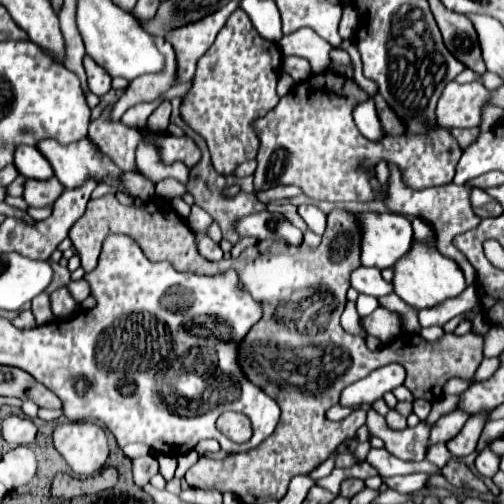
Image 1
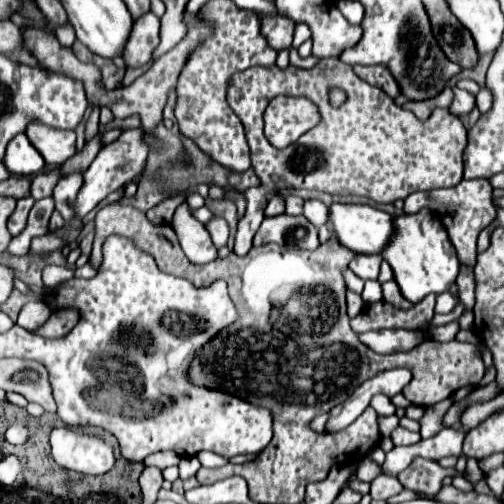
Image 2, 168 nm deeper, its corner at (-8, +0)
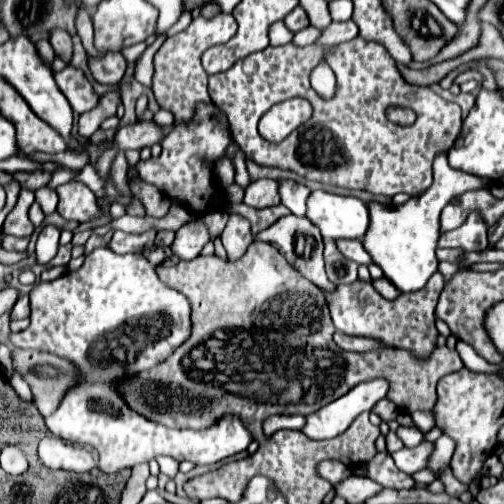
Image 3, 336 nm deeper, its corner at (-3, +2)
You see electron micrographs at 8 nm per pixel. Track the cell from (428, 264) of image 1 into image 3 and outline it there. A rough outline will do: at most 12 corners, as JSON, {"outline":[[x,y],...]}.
{"outline":[[435,156],[435,180],[399,206],[369,202],[371,260],[401,290],[437,272],[439,214],[487,180]]}

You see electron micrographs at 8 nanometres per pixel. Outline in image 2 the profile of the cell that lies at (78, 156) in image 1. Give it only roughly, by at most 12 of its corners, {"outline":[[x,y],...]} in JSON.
{"outline":[[30,124],[28,140],[48,166],[76,154],[76,134]]}

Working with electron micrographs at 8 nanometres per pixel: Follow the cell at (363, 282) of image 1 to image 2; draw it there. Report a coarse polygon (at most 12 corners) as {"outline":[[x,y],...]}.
{"outline":[[358,256],[350,262],[362,280],[378,280],[380,256]]}

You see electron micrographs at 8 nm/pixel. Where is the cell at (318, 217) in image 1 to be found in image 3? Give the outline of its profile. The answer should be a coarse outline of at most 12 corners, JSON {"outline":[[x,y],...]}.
{"outline":[[277,180],[281,204],[305,216],[311,190],[293,180]]}

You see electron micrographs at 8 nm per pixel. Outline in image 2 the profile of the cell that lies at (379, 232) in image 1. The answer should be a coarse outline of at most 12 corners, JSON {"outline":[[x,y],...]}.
{"outline":[[332,204],[338,240],[382,254],[394,216],[374,206]]}

